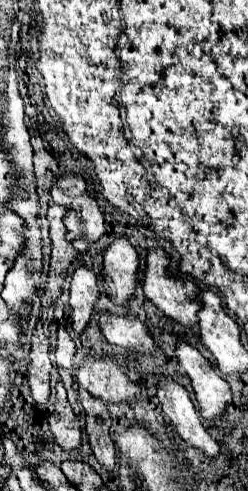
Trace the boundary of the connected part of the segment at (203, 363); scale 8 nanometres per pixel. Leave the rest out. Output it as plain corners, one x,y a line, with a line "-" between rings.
180,343
176,349
178,361
192,381
196,391
196,401
200,405
200,415
214,425
232,403
230,385
214,371
212,363
192,345

